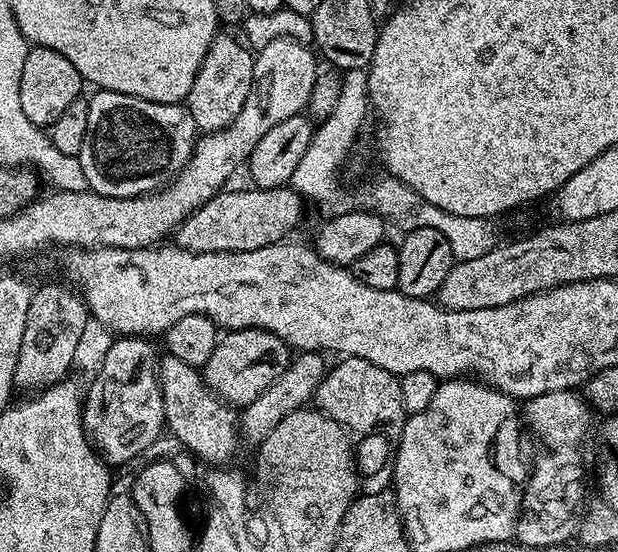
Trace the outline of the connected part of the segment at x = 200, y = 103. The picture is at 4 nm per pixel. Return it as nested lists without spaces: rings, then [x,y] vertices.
[[[225,34],[215,36],[212,46],[208,46],[208,54],[204,54],[204,62],[200,62],[192,90],[188,90],[184,103],[199,131],[203,133],[215,132],[230,125],[252,89],[255,53],[249,47],[239,44]]]

